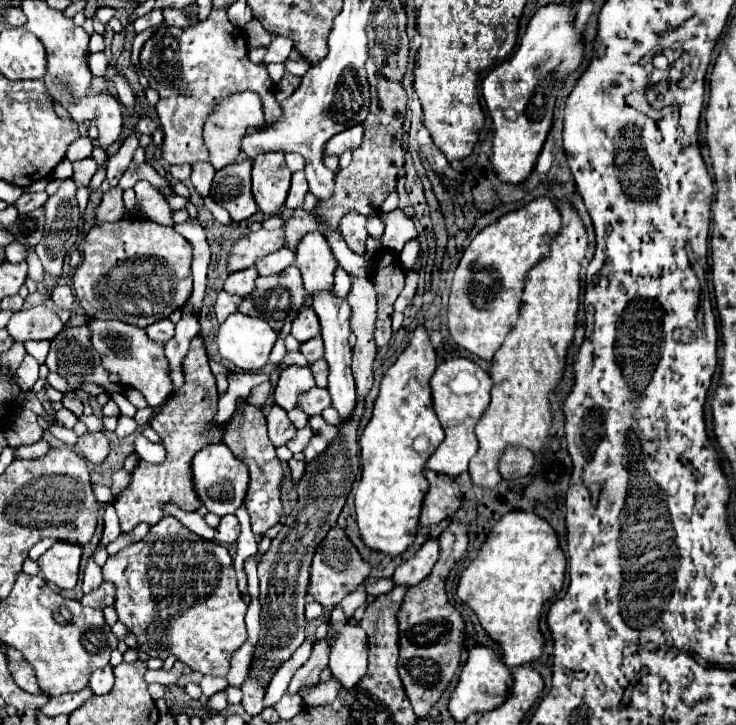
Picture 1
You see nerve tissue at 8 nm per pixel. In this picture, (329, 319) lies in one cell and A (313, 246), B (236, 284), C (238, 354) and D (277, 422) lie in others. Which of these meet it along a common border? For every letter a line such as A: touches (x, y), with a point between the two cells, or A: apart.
A: touches (317, 292)
B: apart
C: apart
D: apart

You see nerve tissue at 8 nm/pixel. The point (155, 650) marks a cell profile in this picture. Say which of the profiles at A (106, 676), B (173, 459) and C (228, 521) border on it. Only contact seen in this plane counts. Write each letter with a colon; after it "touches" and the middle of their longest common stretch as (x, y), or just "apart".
A: apart
B: touches (160, 520)
C: touches (218, 542)

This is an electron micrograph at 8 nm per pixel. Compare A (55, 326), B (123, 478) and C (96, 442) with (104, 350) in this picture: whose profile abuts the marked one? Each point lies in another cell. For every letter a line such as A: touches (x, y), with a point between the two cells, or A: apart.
A: apart
B: apart
C: apart

